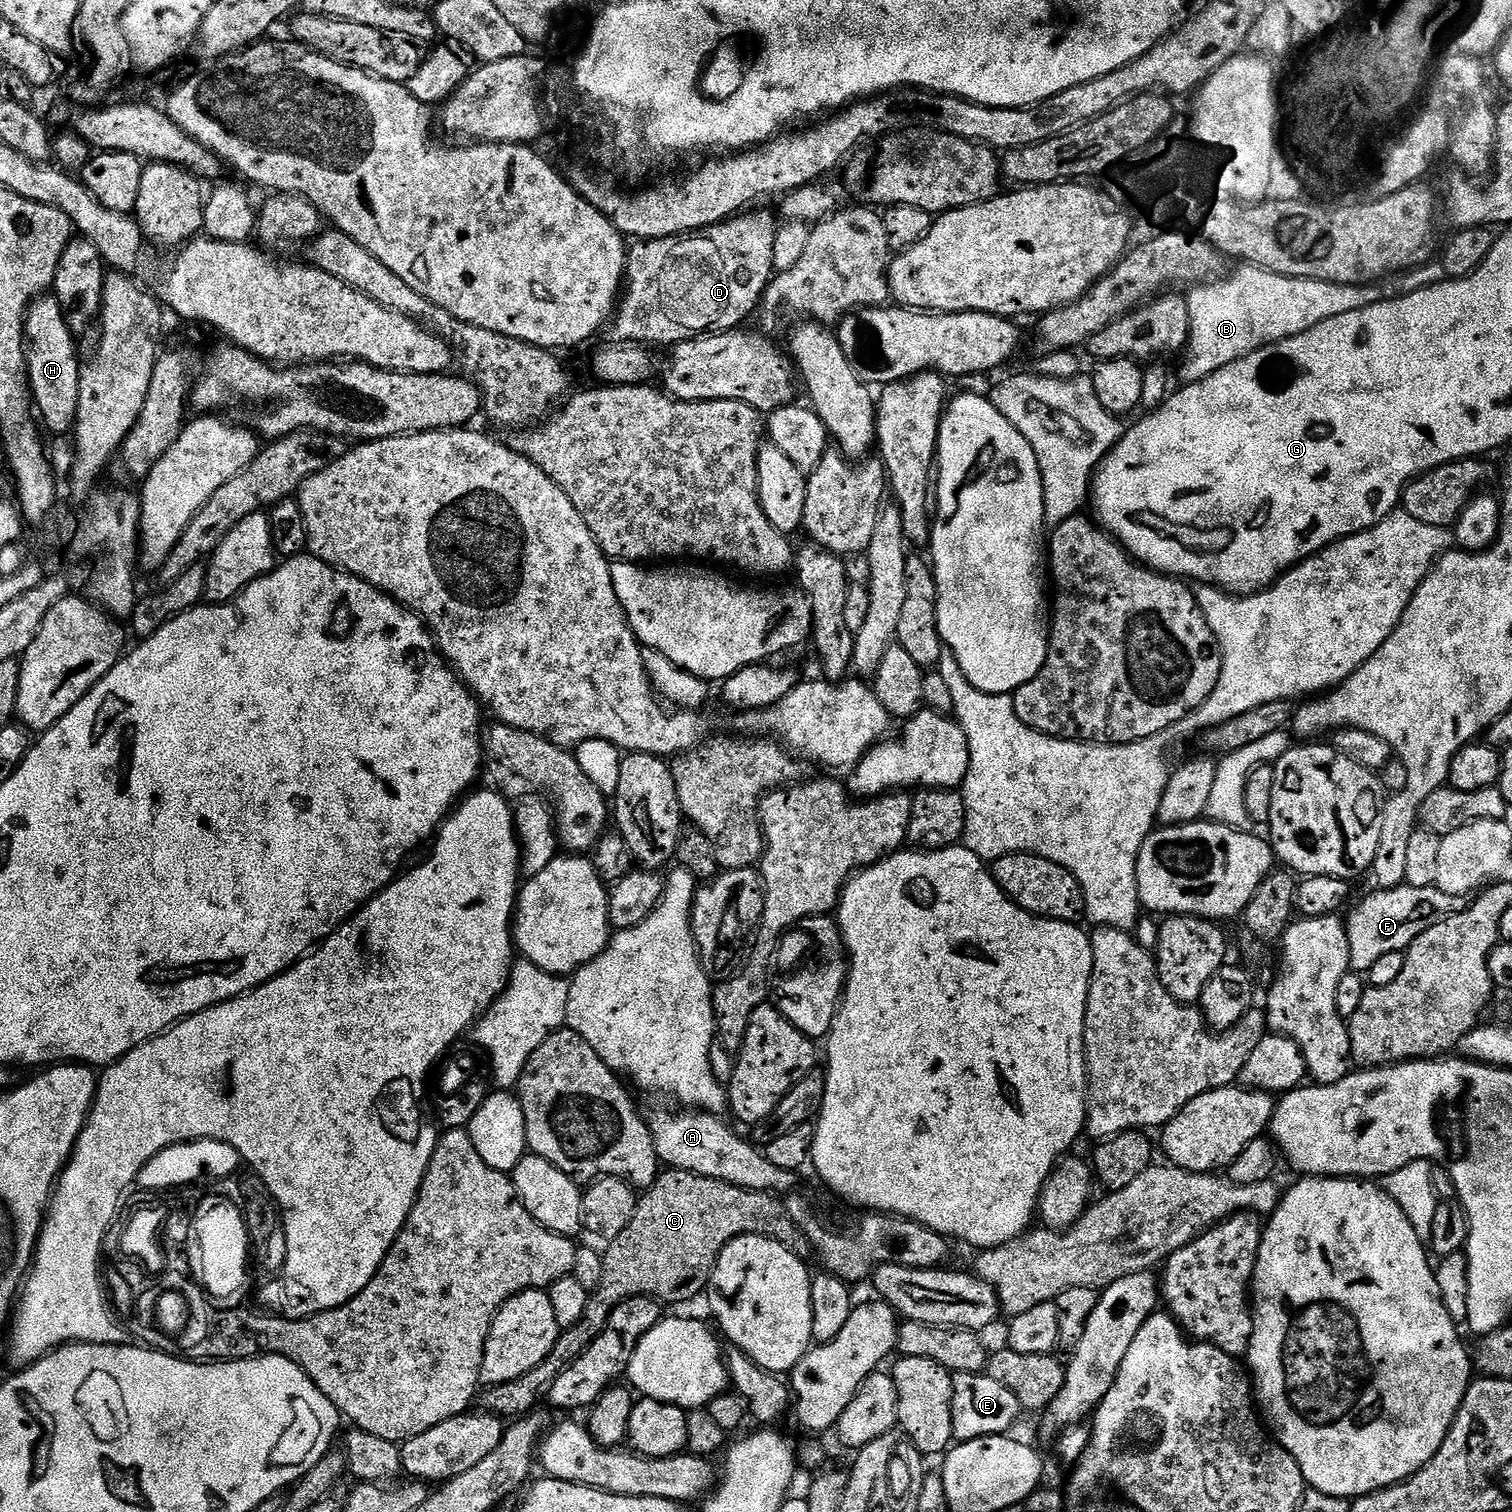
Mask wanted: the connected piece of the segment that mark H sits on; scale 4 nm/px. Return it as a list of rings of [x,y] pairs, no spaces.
[[[45,294],[32,301],[24,317],[28,386],[32,390],[34,408],[43,427],[47,431],[49,428],[52,432],[60,432],[56,434],[71,433],[76,427],[82,360],[81,357],[76,357],[75,339],[77,337],[68,325],[60,301],[55,295]]]

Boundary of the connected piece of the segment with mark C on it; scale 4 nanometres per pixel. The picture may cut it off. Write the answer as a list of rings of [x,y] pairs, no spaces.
[[[686,1170],[661,1171],[651,1188],[637,1199],[630,1226],[603,1249],[602,1282],[589,1295],[577,1324],[563,1329],[554,1350],[534,1370],[514,1382],[485,1387],[478,1396],[478,1408],[501,1418],[527,1416],[547,1393],[548,1387],[598,1338],[614,1306],[635,1296],[651,1296],[665,1305],[692,1300],[707,1289],[716,1260],[732,1240],[740,1236],[765,1236],[790,1250],[799,1260],[813,1255],[812,1244],[790,1218],[779,1195],[746,1190],[730,1182],[699,1176]]]

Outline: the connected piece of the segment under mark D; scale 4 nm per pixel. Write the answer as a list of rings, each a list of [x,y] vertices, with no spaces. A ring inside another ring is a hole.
[[[745,210],[720,224],[699,228],[683,239],[667,236],[661,240],[633,243],[628,248],[628,267],[624,270],[622,295],[614,319],[606,328],[607,339],[617,344],[647,341],[648,328],[655,326],[660,308],[678,327],[686,328],[692,334],[739,329],[743,325],[740,323],[755,308],[761,307],[764,291],[768,289],[774,275],[774,238],[778,220],[768,212],[752,211],[756,210]],[[652,284],[660,284],[664,292],[652,292]]]

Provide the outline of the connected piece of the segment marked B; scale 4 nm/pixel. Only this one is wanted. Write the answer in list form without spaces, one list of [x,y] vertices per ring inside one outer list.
[[[1252,264],[1237,267],[1233,276],[1225,280],[1213,279],[1200,282],[1187,293],[1190,310],[1190,334],[1188,346],[1182,353],[1181,381],[1193,384],[1218,370],[1230,366],[1243,356],[1257,352],[1265,344],[1277,344],[1280,340],[1294,338],[1338,314],[1350,314],[1350,310],[1362,310],[1385,299],[1386,292],[1380,286],[1358,284],[1332,284],[1328,280],[1311,280],[1274,274]]]

